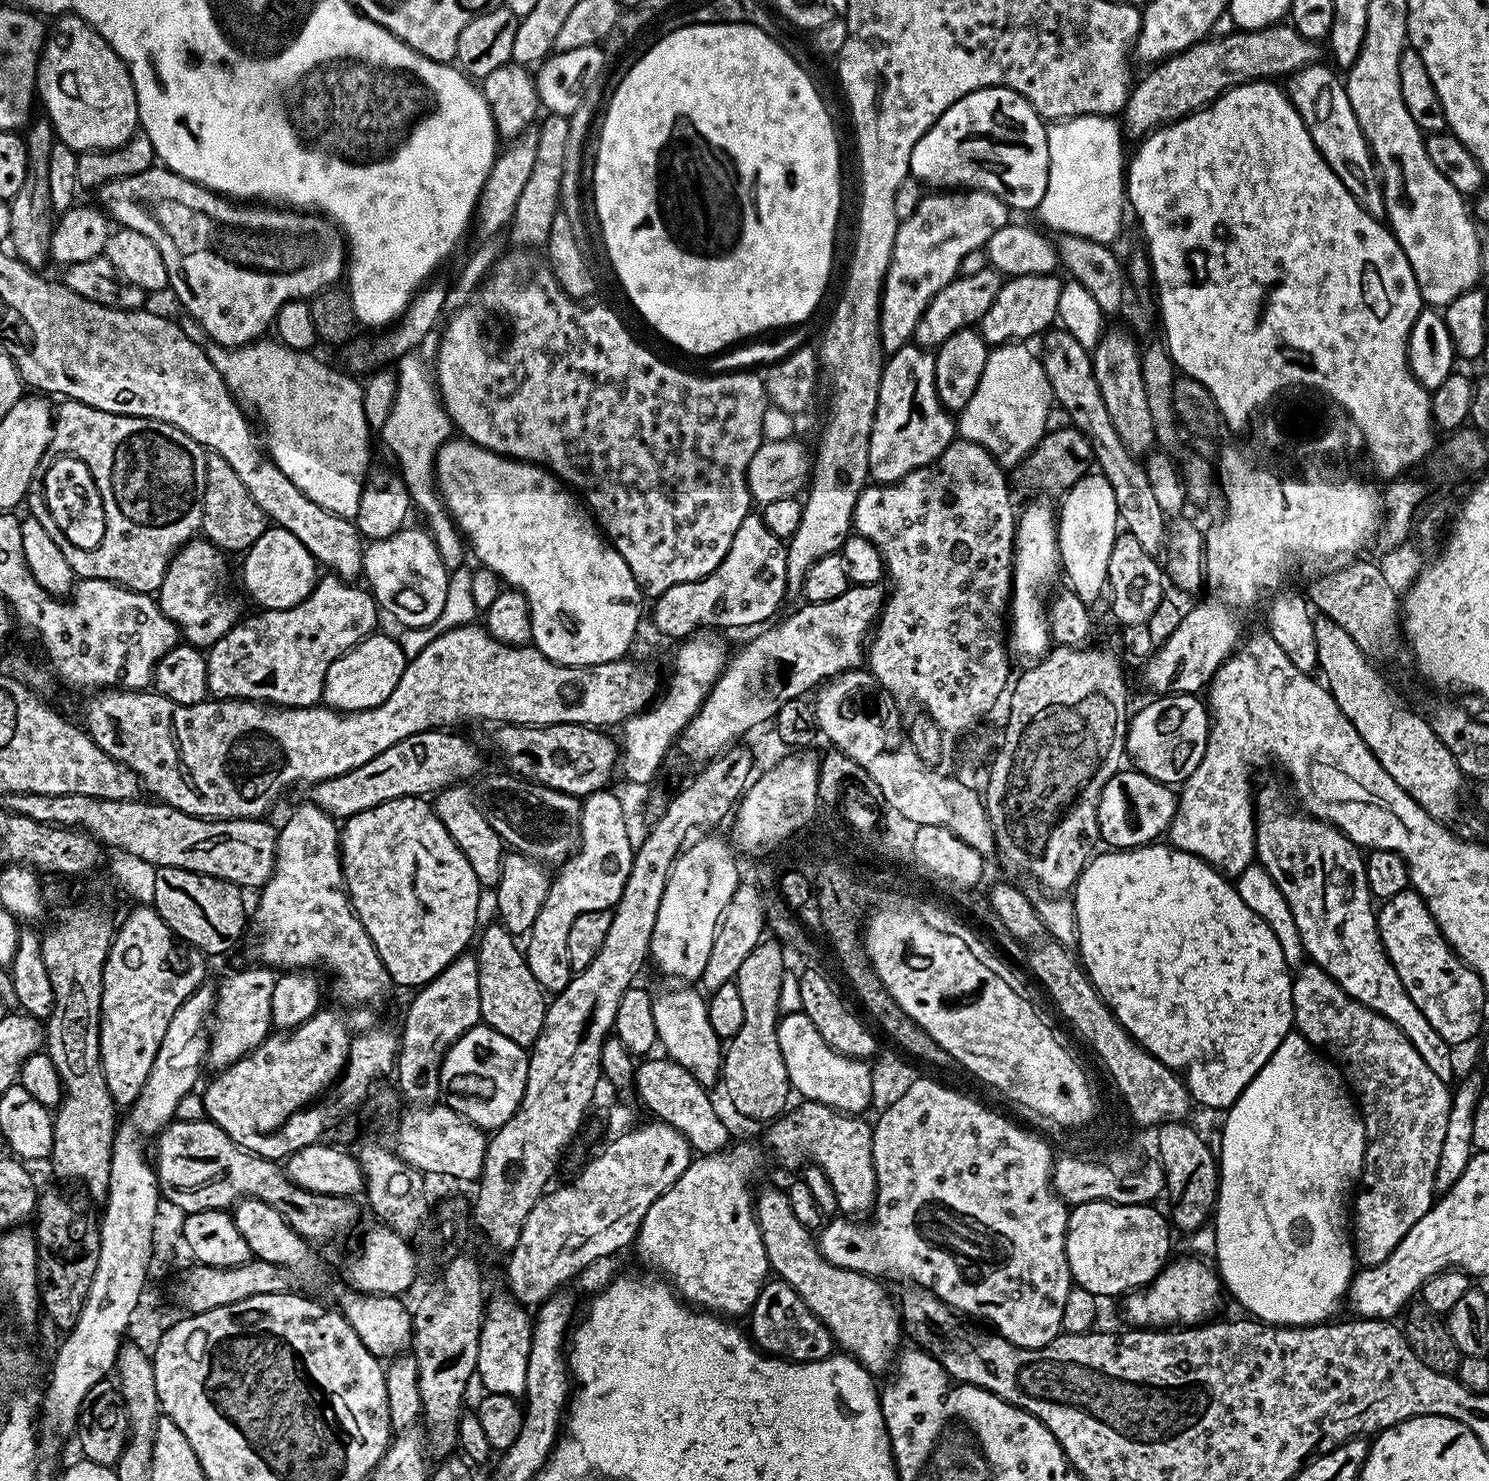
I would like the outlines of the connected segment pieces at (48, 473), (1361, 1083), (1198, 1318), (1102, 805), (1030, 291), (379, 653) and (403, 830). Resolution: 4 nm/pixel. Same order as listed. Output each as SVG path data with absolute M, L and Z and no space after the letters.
M67 454L59 455L53 460L55 461L48 468L46 466L43 469L40 480L44 504L50 510L55 525L72 545L79 549L94 549L101 544L106 522L102 496L93 475L84 462Z
M1311 962L1301 963L1292 977L1292 1019L1295 1031L1301 1032L1313 1048L1342 1069L1359 1105L1360 1115L1364 1117L1368 1145L1364 1171L1360 1173L1359 1188L1354 1196L1350 1235L1355 1259L1366 1268L1378 1266L1380 1262L1386 1262L1398 1242L1406 1238L1410 1226L1414 1226L1414 1222L1433 1206L1438 1154L1442 1154L1442 1138L1446 1138L1446 1118L1452 1101L1449 1085L1426 1066L1422 1054L1414 1050L1398 1026L1347 996L1330 974Z
M1176 1260L1165 1264L1157 1274L1156 1279L1143 1290L1127 1293L1123 1297L1124 1316L1132 1326L1196 1326L1201 1323L1220 1304L1222 1296L1222 1281L1217 1269L1211 1263L1203 1264L1200 1260Z
M1124 770L1107 777L1099 785L1096 796L1099 839L1105 840L1108 843L1105 845L1112 850L1142 848L1159 841L1167 833L1172 815L1176 813L1177 799L1177 793L1169 785L1159 784L1154 778L1135 770Z
M1059 275L1051 276L1013 276L1005 279L1003 286L998 292L998 298L994 298L994 306L986 310L978 325L980 337L990 346L1011 344L1013 342L1027 341L1027 336L1039 337L1045 330L1051 329L1057 323L1060 311L1060 299L1064 284L1059 280Z
M380 635L367 636L332 663L324 679L322 700L327 707L337 712L361 712L386 702L386 698L394 694L394 686L398 686L398 678L402 678L406 652L400 647L399 639Z
M394 798L347 817L340 828L340 862L344 865L344 887L352 908L362 926L366 926L366 934L370 934L393 985L419 989L459 958L468 943L473 943L478 932L476 911L482 889L470 862L466 862L466 854L458 850L427 799Z

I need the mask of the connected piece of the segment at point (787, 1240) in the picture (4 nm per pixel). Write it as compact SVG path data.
M764 1188L757 1191L754 1196L756 1209L756 1221L758 1230L762 1234L762 1242L766 1246L766 1258L769 1269L779 1279L786 1281L794 1291L806 1302L806 1306L828 1328L833 1341L840 1344L845 1353L857 1360L862 1367L867 1368L873 1374L887 1373L894 1357L897 1355L900 1344L900 1332L902 1336L902 1317L895 1299L888 1297L886 1289L880 1285L881 1281L875 1276L870 1276L854 1270L846 1270L834 1266L819 1250L813 1233L798 1218L794 1218L794 1210L790 1210L787 1191L776 1188Z

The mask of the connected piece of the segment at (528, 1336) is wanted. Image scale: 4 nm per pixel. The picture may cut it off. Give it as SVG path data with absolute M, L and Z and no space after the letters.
M502 1289L485 1303L484 1322L480 1327L476 1373L489 1393L521 1397L525 1392L526 1369L532 1345L531 1315L517 1303L511 1293Z

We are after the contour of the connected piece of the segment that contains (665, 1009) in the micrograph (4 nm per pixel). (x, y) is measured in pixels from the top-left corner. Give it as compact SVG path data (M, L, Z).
M680 986L669 992L655 993L652 1009L654 1010L654 1030L659 1047L664 1047L663 1055L673 1060L678 1066L690 1070L694 1078L702 1085L711 1086L721 1079L722 1037L714 1034L710 1026L707 999L695 992L695 987Z

